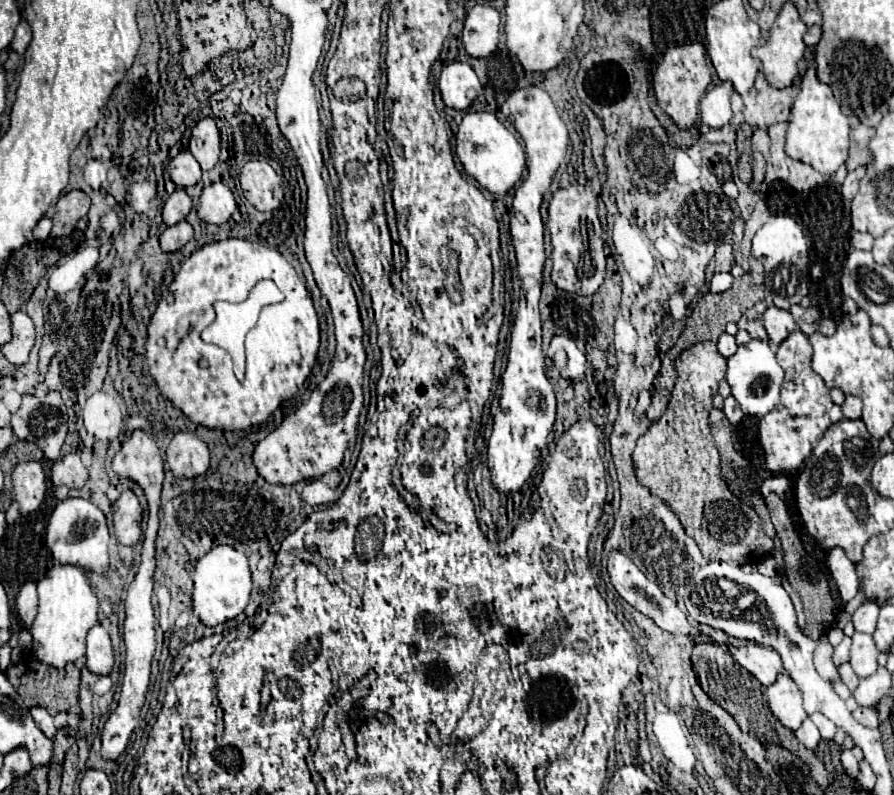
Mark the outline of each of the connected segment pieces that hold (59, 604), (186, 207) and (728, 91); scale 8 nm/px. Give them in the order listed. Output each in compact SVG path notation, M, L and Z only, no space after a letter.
M73 564L51 566L45 578L39 580L37 592L39 612L29 628L33 636L33 652L43 664L65 668L65 664L77 662L81 656L85 656L85 636L99 622L99 598L85 578L85 570Z
M177 188L163 206L163 222L167 226L173 226L173 224L185 220L189 210L191 210L191 198L187 196L187 192L183 188Z
M721 82L713 90L709 90L699 104L699 118L703 124L709 128L717 130L731 120L731 106L729 98L733 94L733 84L731 82Z

